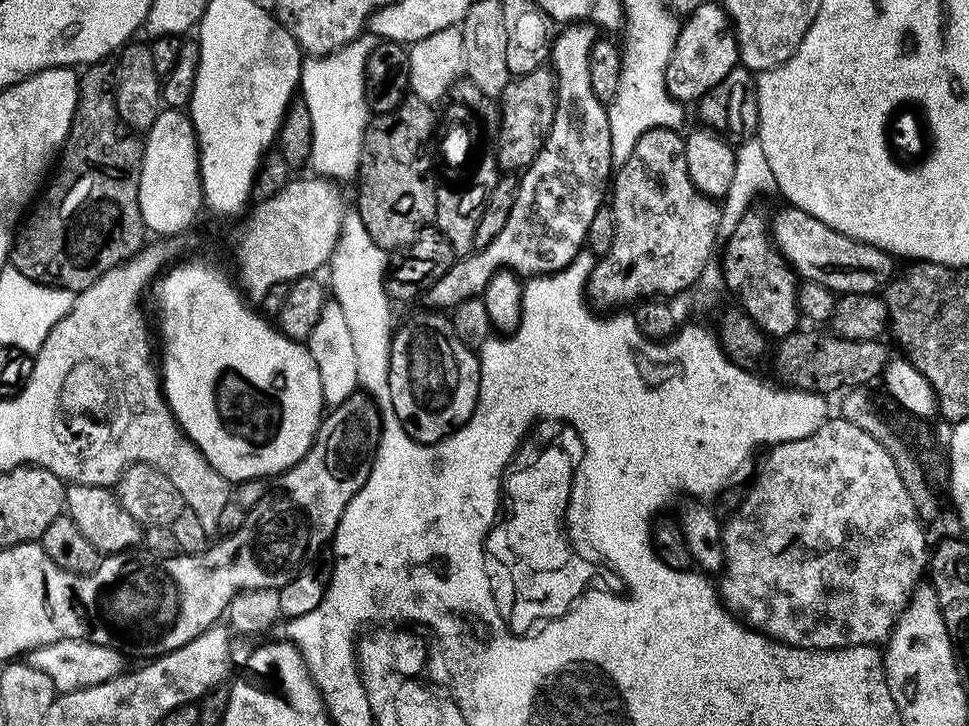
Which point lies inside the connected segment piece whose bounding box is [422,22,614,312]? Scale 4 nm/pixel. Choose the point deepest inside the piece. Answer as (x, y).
(556, 200)

